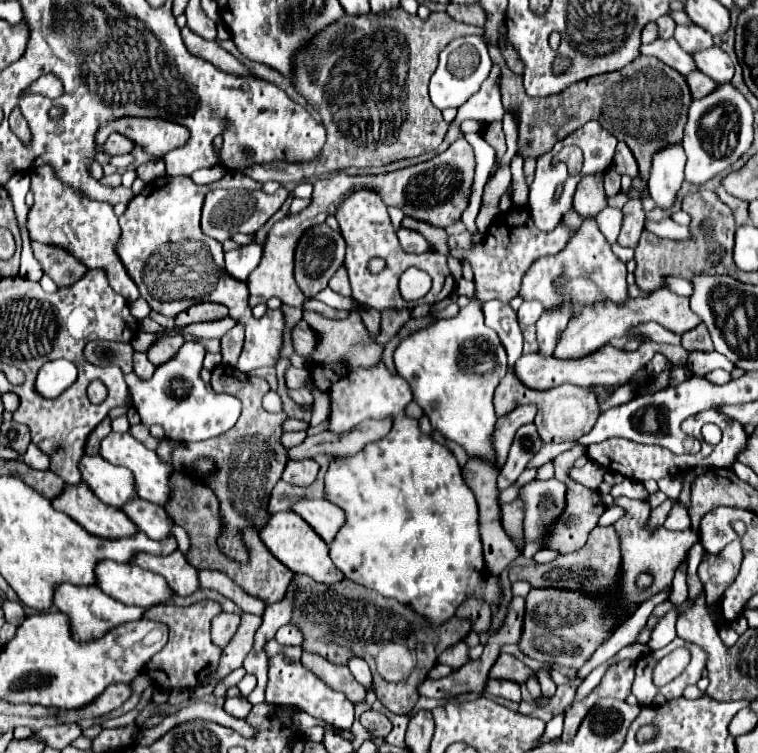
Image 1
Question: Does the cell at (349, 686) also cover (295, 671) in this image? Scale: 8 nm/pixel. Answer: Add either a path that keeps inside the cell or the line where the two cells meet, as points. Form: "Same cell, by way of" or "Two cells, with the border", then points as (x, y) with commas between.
Two cells, with the border (300, 661), (307, 667), (307, 670), (315, 673), (315, 676), (322, 679), (327, 686), (336, 691), (343, 692), (354, 704)

